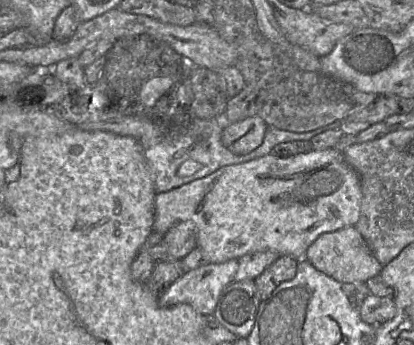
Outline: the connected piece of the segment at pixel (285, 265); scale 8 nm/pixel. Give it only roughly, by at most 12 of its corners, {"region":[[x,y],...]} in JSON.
{"region":[[281,255],[254,279],[260,301],[296,275],[298,260]]}

